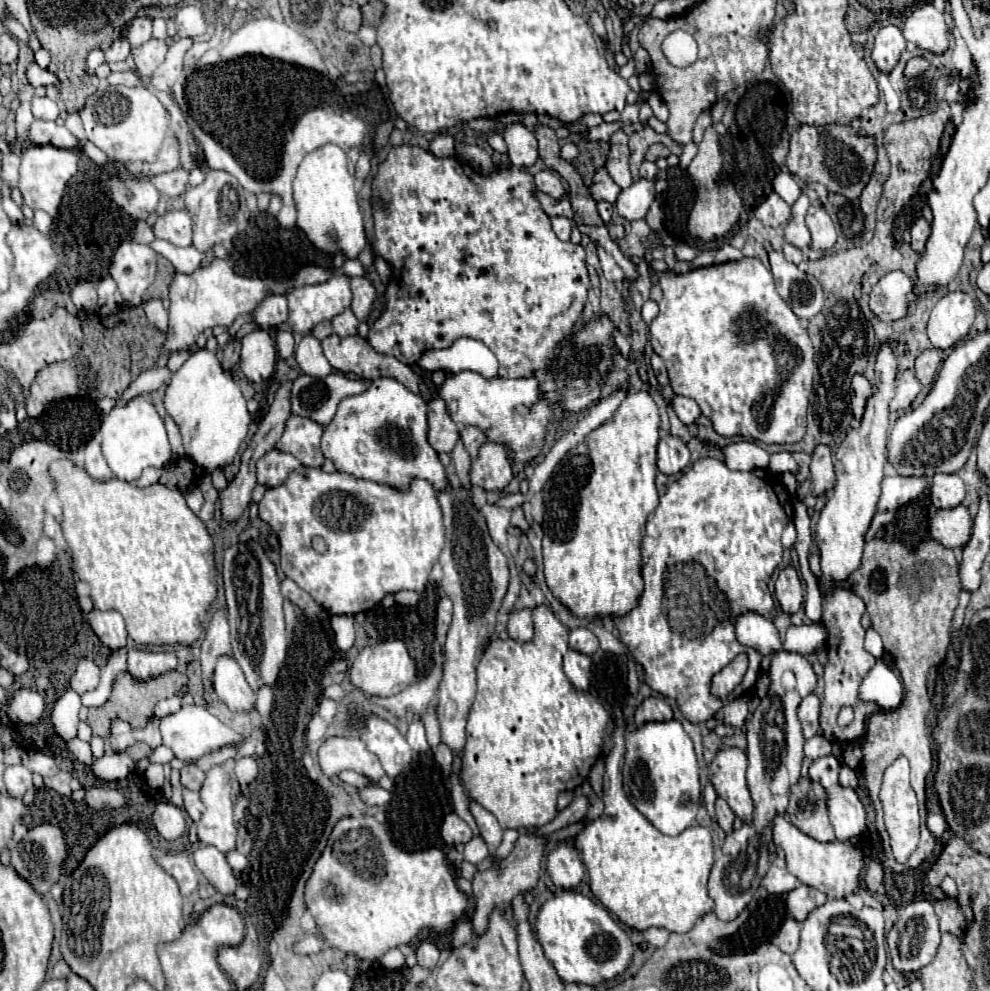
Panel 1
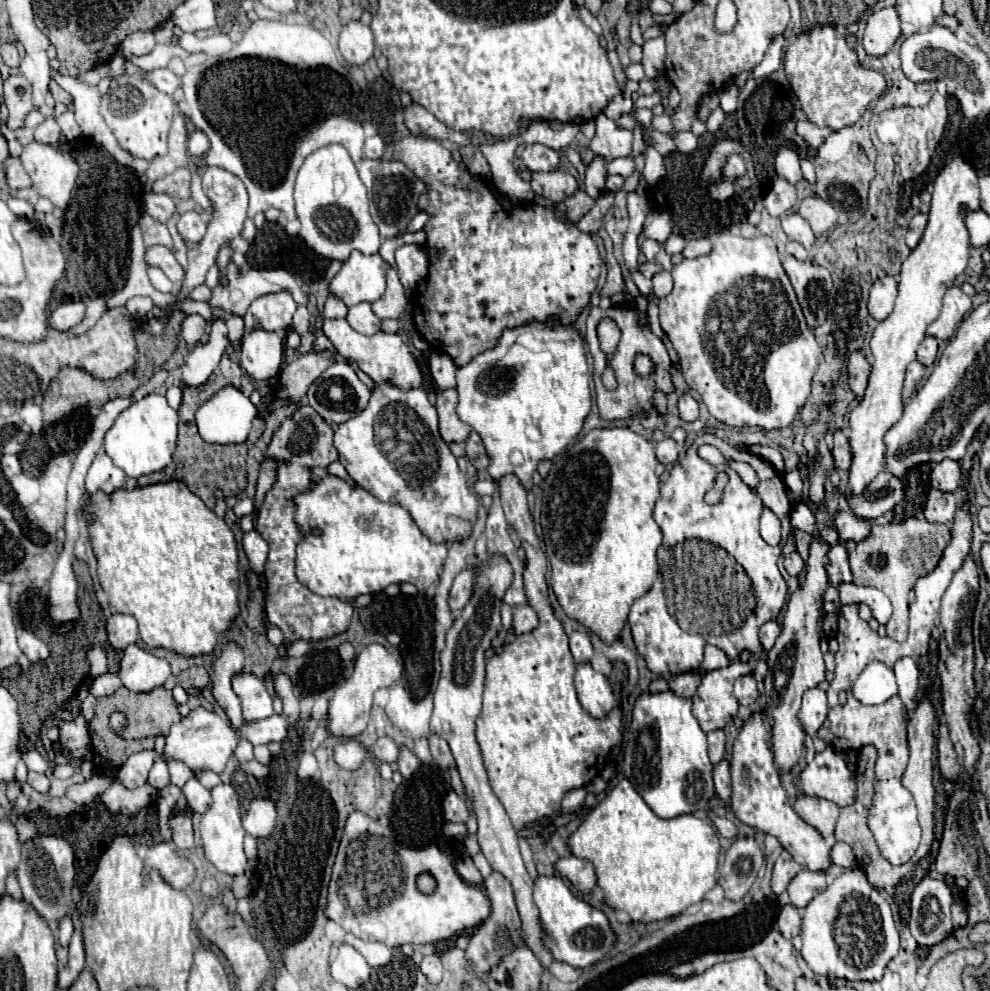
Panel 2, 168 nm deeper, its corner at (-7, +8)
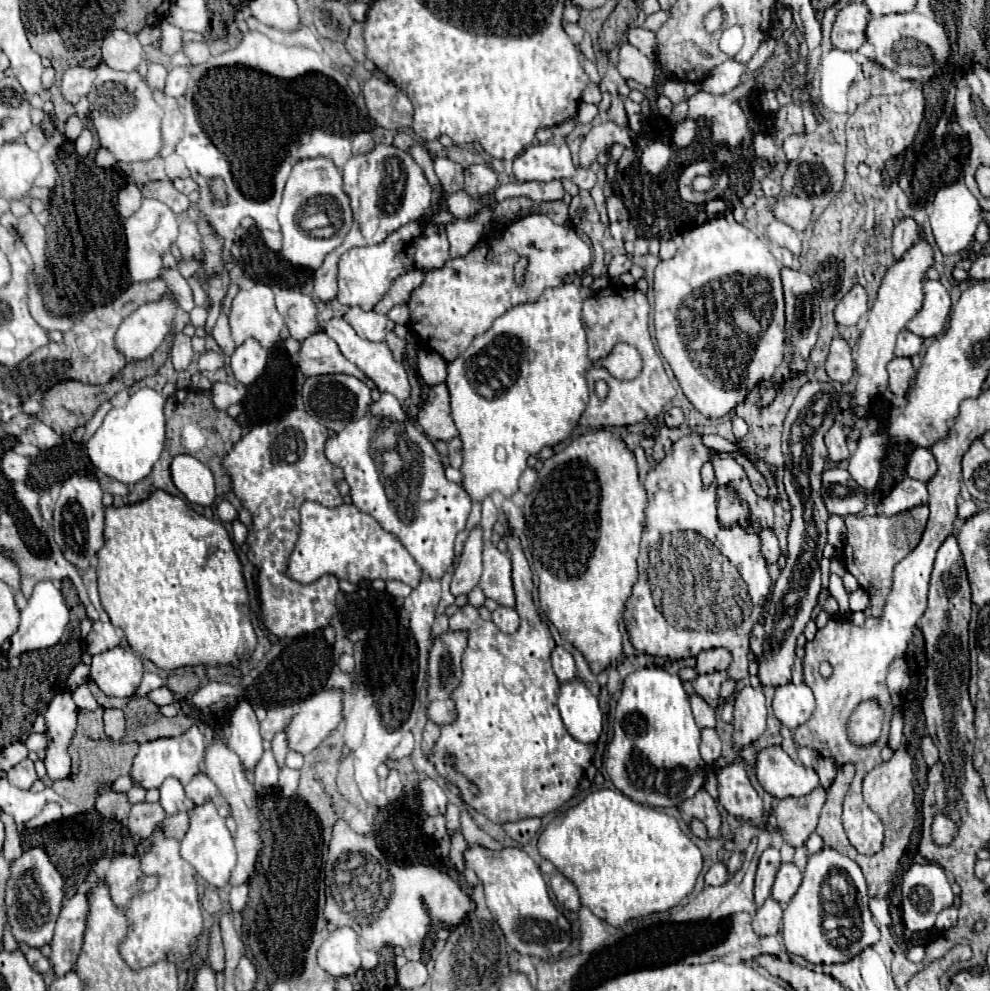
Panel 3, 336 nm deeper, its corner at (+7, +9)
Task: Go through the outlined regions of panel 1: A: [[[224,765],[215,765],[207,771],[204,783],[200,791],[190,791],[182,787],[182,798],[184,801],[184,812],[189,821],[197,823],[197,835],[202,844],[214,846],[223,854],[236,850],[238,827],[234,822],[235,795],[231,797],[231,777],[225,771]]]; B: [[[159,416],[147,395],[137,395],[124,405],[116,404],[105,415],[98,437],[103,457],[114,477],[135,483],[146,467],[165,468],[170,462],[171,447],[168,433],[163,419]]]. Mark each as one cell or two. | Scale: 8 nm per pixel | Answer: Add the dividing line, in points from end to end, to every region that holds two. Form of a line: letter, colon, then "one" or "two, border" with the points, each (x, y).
A: two, border (198, 792), (205, 810), (197, 822)
B: one

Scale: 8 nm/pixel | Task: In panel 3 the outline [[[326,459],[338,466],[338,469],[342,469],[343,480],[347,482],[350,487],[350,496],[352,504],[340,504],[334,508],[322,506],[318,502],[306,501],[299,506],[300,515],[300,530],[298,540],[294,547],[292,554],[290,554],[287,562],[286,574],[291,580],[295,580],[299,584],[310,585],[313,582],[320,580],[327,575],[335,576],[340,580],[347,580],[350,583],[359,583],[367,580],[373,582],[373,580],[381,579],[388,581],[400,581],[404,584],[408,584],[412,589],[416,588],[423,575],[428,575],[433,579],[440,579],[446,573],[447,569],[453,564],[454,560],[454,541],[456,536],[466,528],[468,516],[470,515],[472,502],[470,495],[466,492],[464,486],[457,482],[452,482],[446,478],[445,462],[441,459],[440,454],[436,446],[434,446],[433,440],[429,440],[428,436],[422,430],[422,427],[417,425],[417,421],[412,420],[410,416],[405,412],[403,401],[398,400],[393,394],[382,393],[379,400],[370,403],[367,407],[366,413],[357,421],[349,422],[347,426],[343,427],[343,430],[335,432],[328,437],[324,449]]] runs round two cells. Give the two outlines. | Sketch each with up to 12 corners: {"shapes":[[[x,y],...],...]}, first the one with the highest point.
{"shapes":[[[382,393],[328,437],[358,510],[440,579],[472,502]],[[354,504],[299,506],[286,574],[416,588],[424,571]]]}

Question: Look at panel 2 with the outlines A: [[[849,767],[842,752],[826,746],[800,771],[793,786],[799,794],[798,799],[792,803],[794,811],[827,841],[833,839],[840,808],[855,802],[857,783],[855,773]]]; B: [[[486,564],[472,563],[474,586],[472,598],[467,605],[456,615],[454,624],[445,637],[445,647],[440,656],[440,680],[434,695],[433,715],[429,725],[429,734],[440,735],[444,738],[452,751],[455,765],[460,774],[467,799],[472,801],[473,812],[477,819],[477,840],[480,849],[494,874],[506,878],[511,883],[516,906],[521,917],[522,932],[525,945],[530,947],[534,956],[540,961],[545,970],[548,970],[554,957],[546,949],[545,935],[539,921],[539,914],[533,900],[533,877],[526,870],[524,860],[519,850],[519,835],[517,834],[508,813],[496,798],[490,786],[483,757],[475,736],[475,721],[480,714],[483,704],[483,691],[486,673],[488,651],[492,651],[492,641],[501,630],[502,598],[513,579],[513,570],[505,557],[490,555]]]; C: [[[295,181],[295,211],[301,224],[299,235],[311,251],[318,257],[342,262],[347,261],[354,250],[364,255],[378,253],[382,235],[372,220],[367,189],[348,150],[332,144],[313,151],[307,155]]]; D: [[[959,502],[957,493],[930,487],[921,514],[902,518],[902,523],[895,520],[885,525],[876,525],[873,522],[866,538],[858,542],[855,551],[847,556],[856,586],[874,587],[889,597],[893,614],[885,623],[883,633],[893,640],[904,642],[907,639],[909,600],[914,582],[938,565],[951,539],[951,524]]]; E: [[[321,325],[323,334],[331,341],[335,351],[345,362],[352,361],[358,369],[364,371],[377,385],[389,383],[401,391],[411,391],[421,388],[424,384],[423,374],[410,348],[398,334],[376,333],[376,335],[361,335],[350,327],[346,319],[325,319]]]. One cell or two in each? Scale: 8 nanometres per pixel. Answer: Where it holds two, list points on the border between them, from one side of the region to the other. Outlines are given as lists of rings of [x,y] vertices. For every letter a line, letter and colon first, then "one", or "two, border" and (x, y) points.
A: two, border (799, 795), (809, 794), (827, 798), (839, 808)
B: one
C: one
D: two, border (921, 515), (929, 521), (944, 522), (950, 526)
E: one

